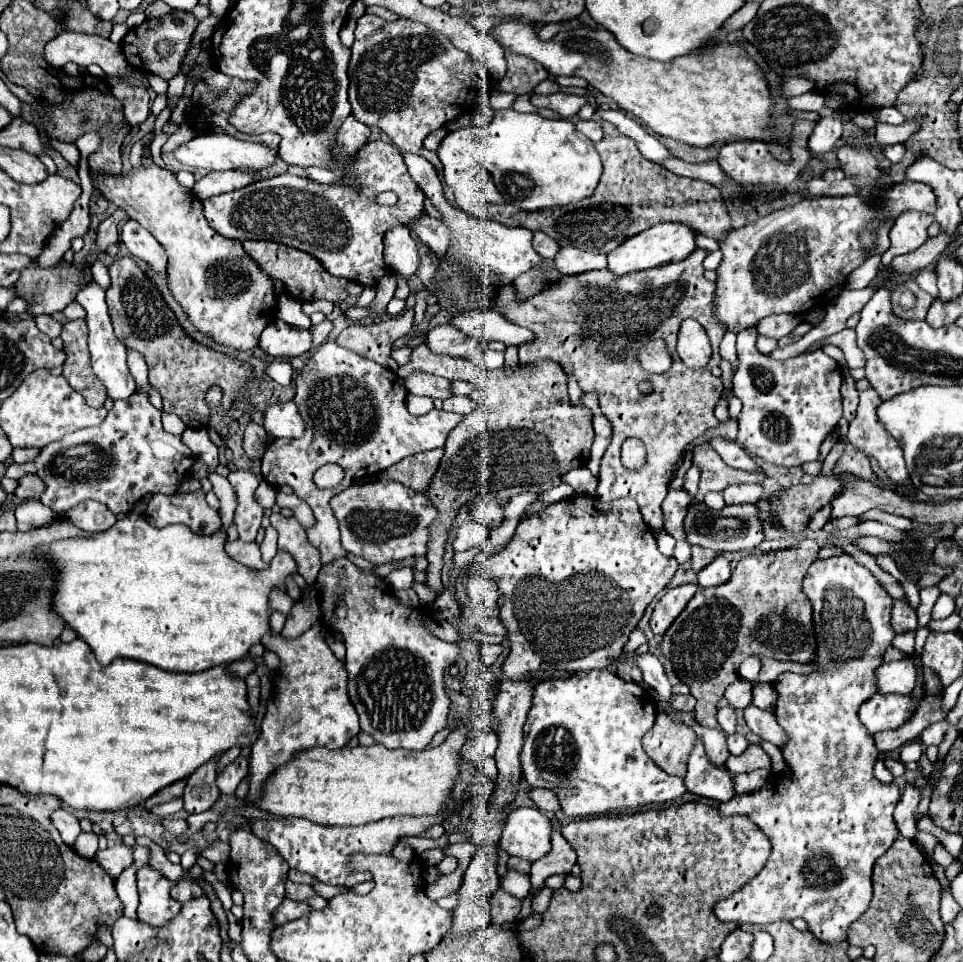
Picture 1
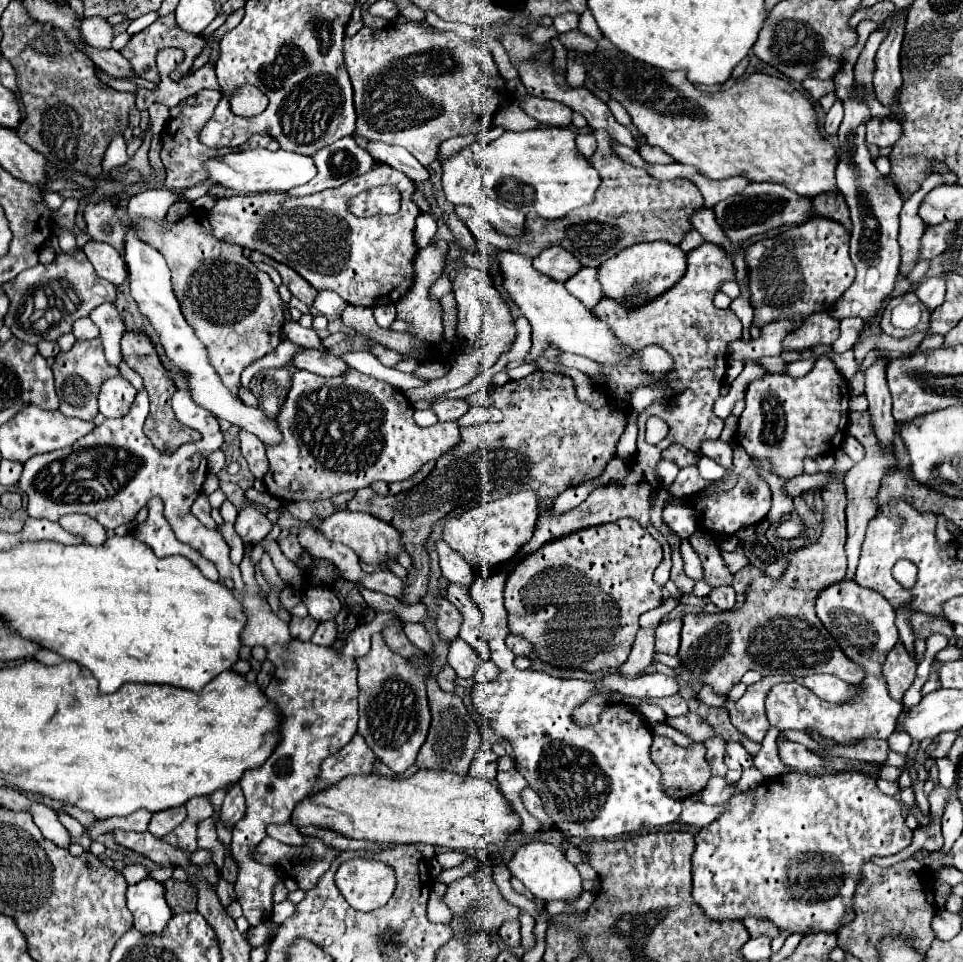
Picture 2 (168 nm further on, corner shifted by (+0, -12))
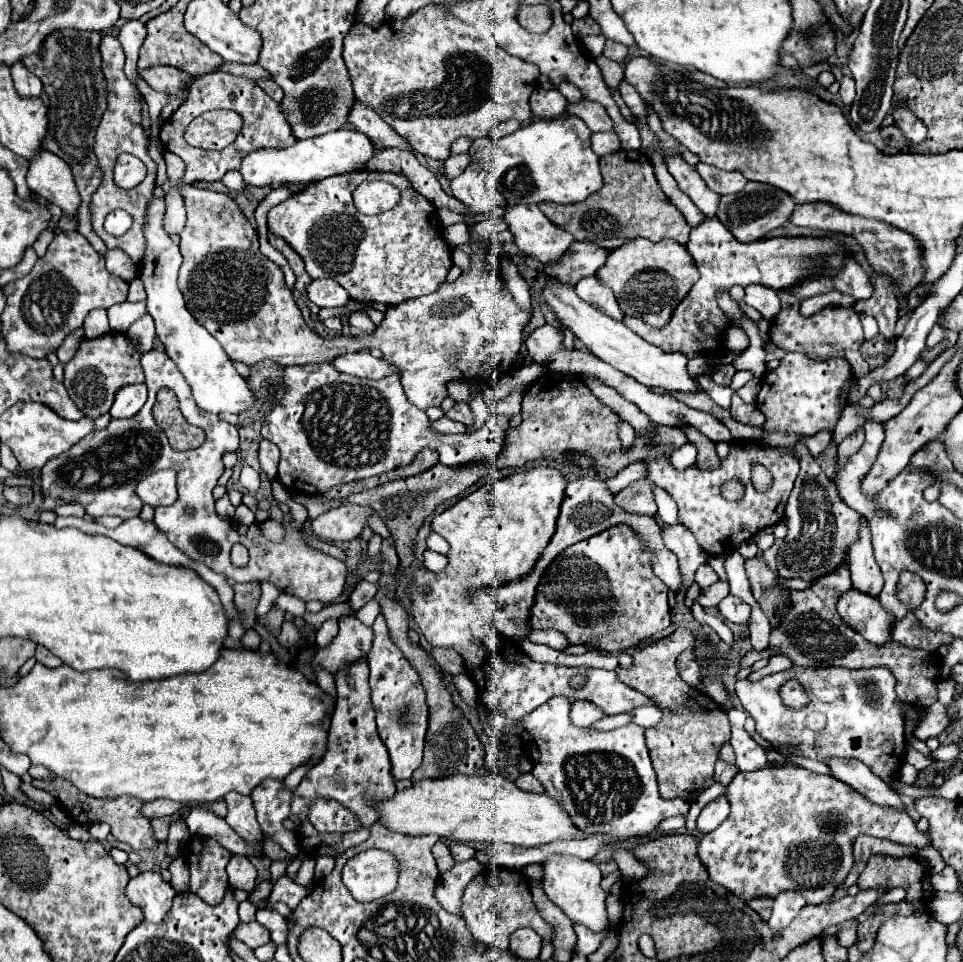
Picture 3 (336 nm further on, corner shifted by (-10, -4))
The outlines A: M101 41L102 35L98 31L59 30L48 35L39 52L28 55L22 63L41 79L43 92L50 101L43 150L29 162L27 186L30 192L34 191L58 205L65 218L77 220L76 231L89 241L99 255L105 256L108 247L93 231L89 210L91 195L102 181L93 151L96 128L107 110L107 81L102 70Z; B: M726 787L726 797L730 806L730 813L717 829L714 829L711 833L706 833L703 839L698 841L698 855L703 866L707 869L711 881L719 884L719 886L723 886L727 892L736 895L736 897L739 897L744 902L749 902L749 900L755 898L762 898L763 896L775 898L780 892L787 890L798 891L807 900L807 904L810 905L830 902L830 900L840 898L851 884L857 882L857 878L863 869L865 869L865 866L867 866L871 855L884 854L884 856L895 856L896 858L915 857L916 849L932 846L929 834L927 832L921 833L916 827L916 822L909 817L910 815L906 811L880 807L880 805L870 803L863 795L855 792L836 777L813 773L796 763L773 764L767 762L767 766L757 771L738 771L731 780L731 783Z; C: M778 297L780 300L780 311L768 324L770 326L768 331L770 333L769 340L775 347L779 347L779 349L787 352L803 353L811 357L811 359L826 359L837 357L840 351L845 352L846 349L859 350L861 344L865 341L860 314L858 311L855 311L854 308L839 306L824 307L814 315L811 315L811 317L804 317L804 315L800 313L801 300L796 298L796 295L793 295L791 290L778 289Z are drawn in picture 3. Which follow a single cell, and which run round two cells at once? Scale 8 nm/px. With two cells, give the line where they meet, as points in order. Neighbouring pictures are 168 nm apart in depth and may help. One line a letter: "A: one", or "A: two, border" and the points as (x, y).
A: two, border (43, 150), (62, 158), (70, 169), (81, 199), (77, 219)
B: two, border (916, 848), (910, 844), (861, 833), (852, 844), (852, 865), (831, 896), (832, 899)
C: one

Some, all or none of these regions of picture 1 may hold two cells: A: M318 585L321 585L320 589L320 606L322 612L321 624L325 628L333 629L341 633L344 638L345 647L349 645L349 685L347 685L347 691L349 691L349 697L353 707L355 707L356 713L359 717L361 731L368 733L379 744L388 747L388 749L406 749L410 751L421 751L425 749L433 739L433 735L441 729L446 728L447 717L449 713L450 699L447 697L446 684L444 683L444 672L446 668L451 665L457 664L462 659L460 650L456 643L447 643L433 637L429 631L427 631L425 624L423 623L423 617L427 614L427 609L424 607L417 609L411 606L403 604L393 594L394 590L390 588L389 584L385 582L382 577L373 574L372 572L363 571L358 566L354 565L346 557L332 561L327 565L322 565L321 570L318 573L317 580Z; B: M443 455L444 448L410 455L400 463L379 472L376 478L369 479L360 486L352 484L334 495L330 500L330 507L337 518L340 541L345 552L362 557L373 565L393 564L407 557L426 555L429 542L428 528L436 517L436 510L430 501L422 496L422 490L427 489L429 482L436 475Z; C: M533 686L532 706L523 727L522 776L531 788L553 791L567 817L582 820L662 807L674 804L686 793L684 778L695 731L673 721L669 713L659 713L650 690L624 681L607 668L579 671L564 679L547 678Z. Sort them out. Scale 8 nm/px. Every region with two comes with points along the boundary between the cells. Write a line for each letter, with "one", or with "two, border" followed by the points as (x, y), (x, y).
A: one
B: two, border (375, 478), (396, 481), (421, 492)
C: two, border (658, 712), (653, 725), (641, 739), (642, 748), (653, 761), (669, 774), (683, 778)

